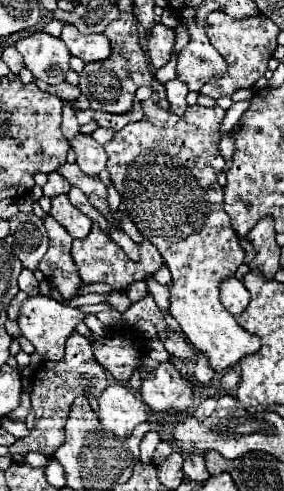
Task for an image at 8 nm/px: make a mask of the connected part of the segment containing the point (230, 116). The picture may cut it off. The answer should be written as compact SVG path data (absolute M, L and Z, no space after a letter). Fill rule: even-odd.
M250 100L236 102L236 104L232 104L232 106L226 110L226 116L224 116L224 126L220 128L220 138L232 130L232 126L234 126L234 124L240 120L240 116L248 110L248 104L250 104Z

